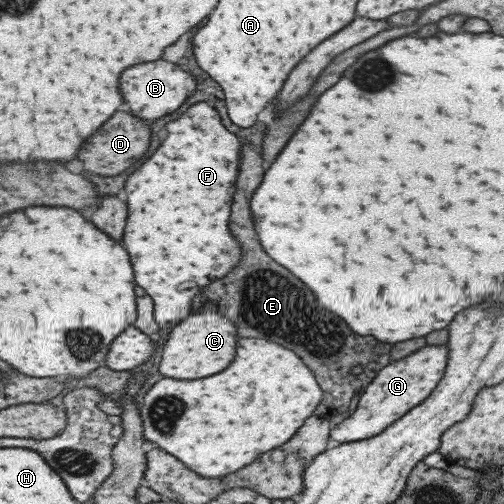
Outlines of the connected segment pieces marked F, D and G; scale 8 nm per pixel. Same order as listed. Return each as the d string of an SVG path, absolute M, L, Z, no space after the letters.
M193 106L191 110L187 110L179 120L169 122L167 124L169 130L169 138L161 144L161 148L149 158L147 164L143 164L129 180L127 180L127 198L129 198L129 224L127 224L127 232L125 232L125 240L123 244L127 246L127 250L133 254L133 266L137 270L138 286L143 288L148 296L153 298L155 304L155 319L162 326L175 325L175 322L181 322L191 317L193 314L193 300L195 296L201 293L212 282L225 278L235 266L239 266L241 258L243 258L243 246L241 242L233 236L231 232L231 206L233 206L233 198L237 192L237 180L239 180L239 172L241 172L241 152L243 152L243 140L229 132L221 120L221 114L217 112L217 108L213 106Z
M117 112L107 126L101 128L101 134L97 138L91 138L85 152L85 170L95 172L95 174L105 174L105 176L117 176L129 166L133 166L137 160L141 160L149 148L151 148L151 124L147 120L141 120L133 116L131 112Z
M423 346L407 358L387 364L371 379L364 392L361 392L355 411L334 426L329 439L339 444L365 441L392 426L393 422L427 398L437 386L444 373L445 360L443 346Z

